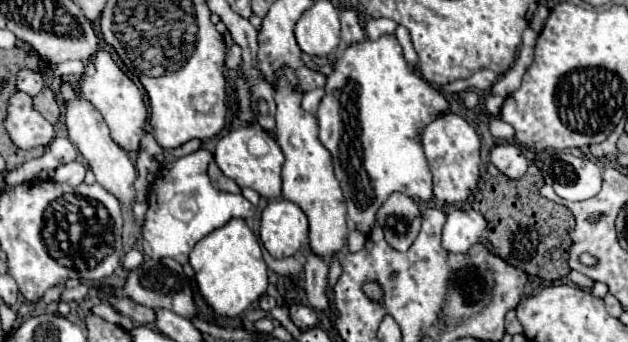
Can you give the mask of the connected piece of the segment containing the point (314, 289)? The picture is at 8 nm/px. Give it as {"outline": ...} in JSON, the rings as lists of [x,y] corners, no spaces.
{"outline":[[[308,254],[308,262],[304,266],[304,272],[306,272],[304,290],[306,290],[310,306],[314,306],[318,310],[326,310],[328,308],[328,296],[324,294],[324,288],[326,288],[328,264],[322,258]]]}

